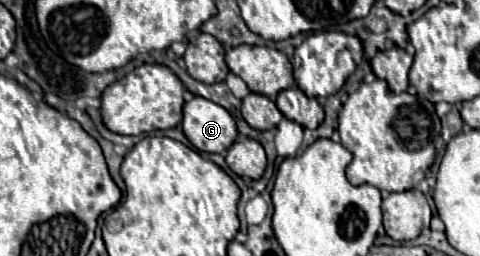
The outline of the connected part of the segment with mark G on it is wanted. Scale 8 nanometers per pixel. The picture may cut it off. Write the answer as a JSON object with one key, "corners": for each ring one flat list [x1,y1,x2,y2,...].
{"corners":[[194,96,182,108,182,128,186,138,200,152,224,154,236,140,238,130,234,118,220,104]]}

